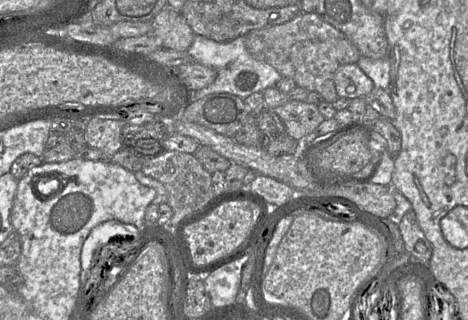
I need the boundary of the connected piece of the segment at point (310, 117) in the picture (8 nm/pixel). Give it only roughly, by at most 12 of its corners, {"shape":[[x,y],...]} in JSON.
{"shape":[[290,99],[274,111],[295,140],[325,120],[318,105]]}

